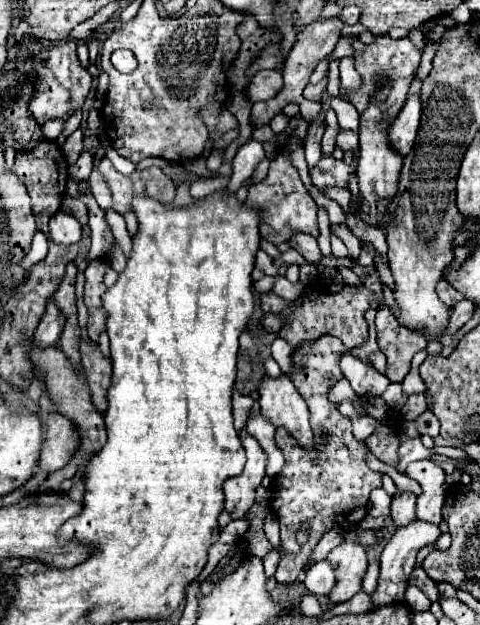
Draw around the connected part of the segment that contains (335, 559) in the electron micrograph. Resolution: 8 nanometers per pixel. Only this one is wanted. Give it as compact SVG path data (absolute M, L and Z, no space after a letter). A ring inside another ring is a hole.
M357 527L347 529L343 543L327 555L337 575L337 585L329 593L333 603L343 603L361 591L361 581L369 567L369 559L367 547L361 543L359 533L361 531Z

